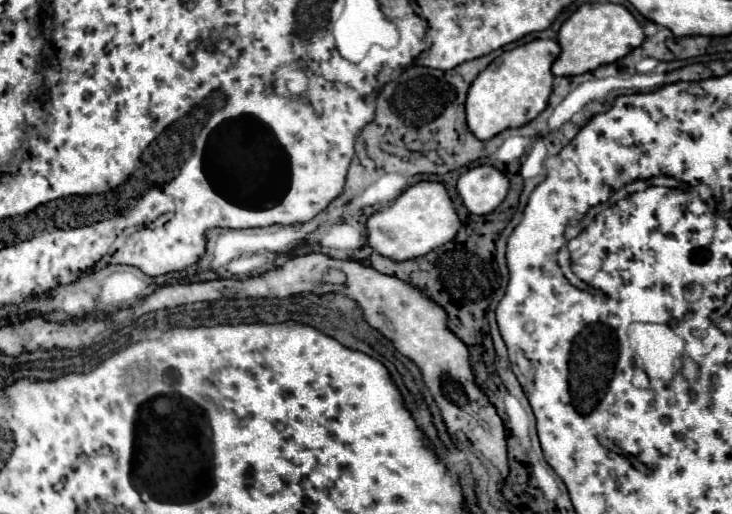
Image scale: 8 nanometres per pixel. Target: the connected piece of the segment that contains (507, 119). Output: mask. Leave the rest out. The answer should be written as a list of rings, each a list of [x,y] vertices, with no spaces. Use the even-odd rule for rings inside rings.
[[[531,40],[495,58],[475,80],[467,92],[467,126],[479,140],[489,140],[507,128],[519,128],[537,118],[549,102],[553,90],[551,66],[559,56],[555,40]]]

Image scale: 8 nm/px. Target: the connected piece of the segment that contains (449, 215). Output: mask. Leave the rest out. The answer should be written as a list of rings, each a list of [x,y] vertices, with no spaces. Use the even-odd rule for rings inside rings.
[[[417,182],[415,186],[407,188],[391,206],[375,212],[367,220],[367,242],[373,252],[393,258],[395,262],[403,262],[425,256],[431,250],[451,242],[459,226],[459,218],[445,186],[441,182]]]

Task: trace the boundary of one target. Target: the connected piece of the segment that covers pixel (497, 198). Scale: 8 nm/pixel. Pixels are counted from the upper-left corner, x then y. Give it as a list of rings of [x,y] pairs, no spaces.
[[[475,166],[457,180],[457,192],[463,206],[479,216],[493,212],[505,200],[507,190],[507,176],[493,166]]]

